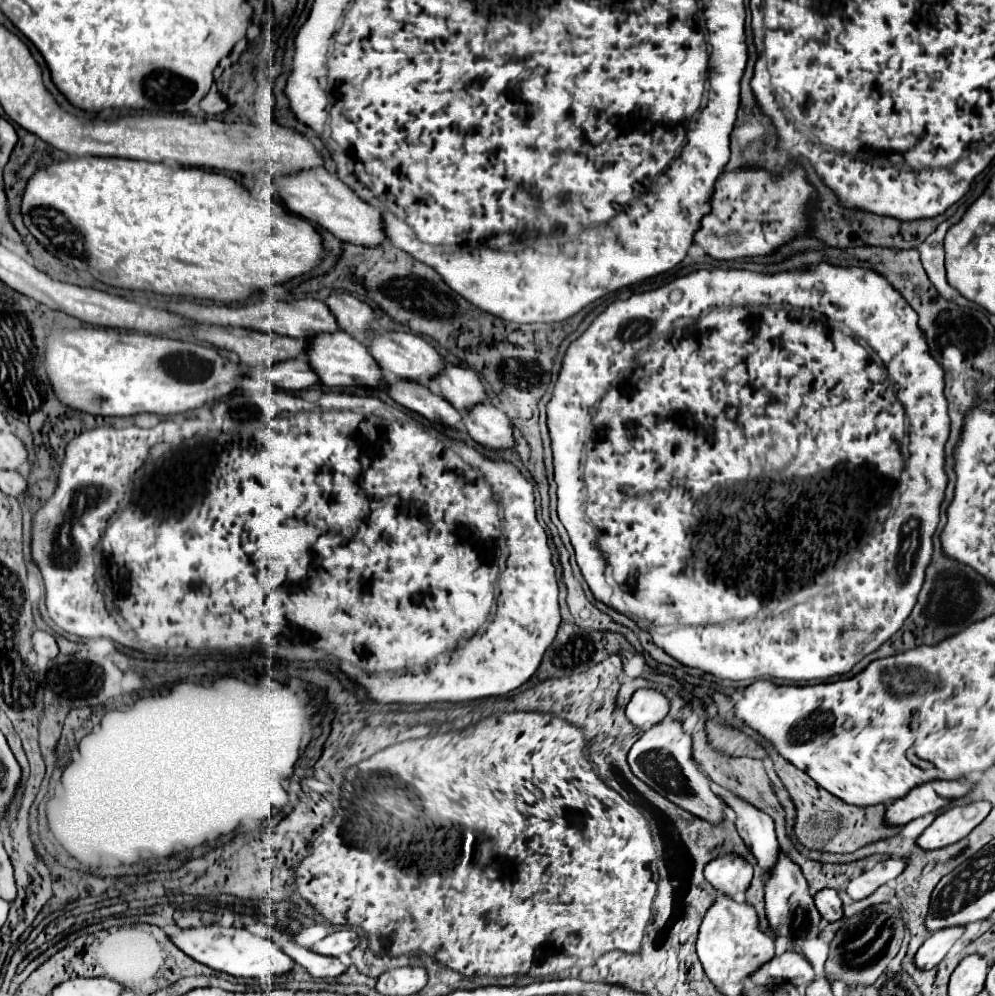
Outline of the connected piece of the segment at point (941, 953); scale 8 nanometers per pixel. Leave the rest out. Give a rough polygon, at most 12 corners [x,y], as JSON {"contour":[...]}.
{"contour":[[964,929],[936,931],[918,949],[914,965],[932,969]]}

